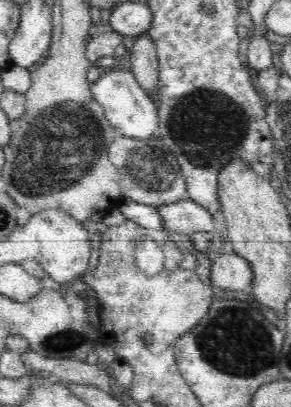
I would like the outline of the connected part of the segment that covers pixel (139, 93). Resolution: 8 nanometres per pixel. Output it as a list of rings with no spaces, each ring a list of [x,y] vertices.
[[[114,65],[113,70],[101,75],[91,83],[93,99],[104,108],[106,120],[118,132],[118,136],[129,136],[133,139],[148,139],[159,127],[157,104],[155,100],[142,89],[130,70],[124,70]]]

